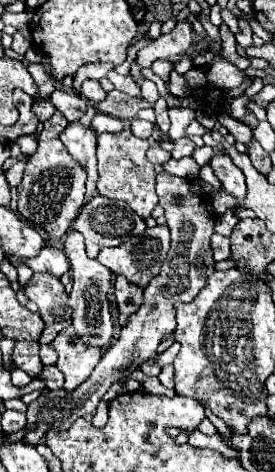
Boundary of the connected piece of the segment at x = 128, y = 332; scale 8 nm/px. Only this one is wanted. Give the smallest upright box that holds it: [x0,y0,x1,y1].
[23,173,215,445]

